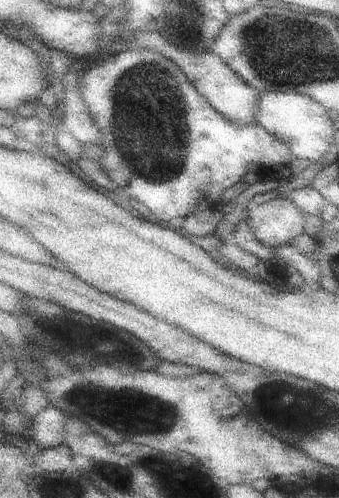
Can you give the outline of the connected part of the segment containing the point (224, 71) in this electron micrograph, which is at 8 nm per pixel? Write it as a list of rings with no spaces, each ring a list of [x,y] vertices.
[[[135,31],[134,32],[135,37],[131,41],[131,46],[128,49],[131,49],[132,47],[137,47],[141,46],[144,47],[145,49],[154,49],[157,50],[158,53],[160,54],[165,54],[168,58],[171,58],[178,66],[182,67],[182,70],[188,75],[189,81],[196,87],[196,90],[220,113],[223,114],[224,118],[227,118],[230,120],[230,122],[235,122],[237,125],[240,125],[241,127],[247,127],[248,125],[252,125],[253,123],[257,122],[257,112],[259,109],[259,96],[261,91],[258,89],[255,89],[253,86],[250,86],[247,82],[244,82],[242,78],[236,74],[231,67],[229,67],[223,60],[220,58],[214,50],[212,51],[206,51],[203,53],[194,53],[193,51],[186,51],[185,49],[182,48],[176,48],[174,43],[171,43],[169,39],[164,38],[162,33],[159,33],[158,31]]]

